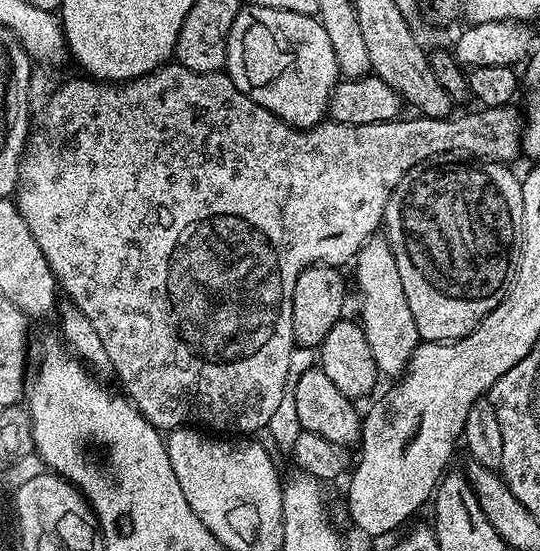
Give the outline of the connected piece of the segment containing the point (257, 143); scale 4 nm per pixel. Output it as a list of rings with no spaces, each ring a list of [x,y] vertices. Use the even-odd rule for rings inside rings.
[[[163,65],[157,71],[151,71],[149,75],[141,75],[139,79],[129,79],[127,83],[115,83],[113,85],[101,81],[95,81],[89,77],[81,77],[82,79],[70,79],[66,84],[55,86],[54,95],[46,102],[46,106],[41,108],[42,127],[35,126],[32,134],[26,144],[26,153],[22,156],[22,164],[18,170],[18,186],[16,188],[16,206],[26,224],[32,233],[32,237],[36,237],[36,245],[40,245],[40,249],[44,253],[44,257],[48,261],[48,265],[52,269],[55,280],[61,289],[61,292],[80,309],[80,313],[84,313],[84,317],[88,317],[88,321],[92,321],[92,325],[96,329],[96,334],[100,337],[100,342],[104,344],[104,349],[108,352],[108,361],[112,361],[114,366],[113,374],[118,375],[122,381],[125,398],[137,407],[138,411],[163,433],[169,433],[175,427],[185,427],[187,425],[197,425],[202,429],[209,429],[214,433],[254,433],[250,431],[258,431],[269,428],[272,413],[276,413],[276,408],[280,406],[280,397],[284,397],[284,389],[286,388],[286,378],[288,377],[288,357],[292,353],[292,349],[296,346],[294,334],[292,333],[292,289],[296,289],[296,277],[300,277],[300,273],[304,268],[311,265],[325,265],[328,267],[341,268],[342,263],[349,264],[351,260],[358,254],[358,250],[372,238],[373,235],[383,226],[386,218],[386,206],[388,205],[388,197],[394,192],[394,186],[403,179],[413,167],[420,164],[433,161],[439,157],[450,157],[457,153],[462,157],[473,157],[476,159],[489,159],[492,163],[500,163],[503,165],[513,164],[513,159],[519,157],[522,150],[522,129],[524,124],[523,116],[520,114],[519,108],[514,105],[505,107],[482,107],[474,111],[471,115],[458,115],[447,117],[445,119],[433,119],[427,115],[421,117],[413,117],[414,119],[404,119],[405,117],[397,117],[388,120],[386,123],[378,124],[342,124],[333,121],[323,121],[316,127],[307,127],[299,129],[290,127],[280,117],[276,117],[268,109],[264,109],[260,105],[256,105],[256,101],[252,101],[252,97],[248,97],[244,93],[240,93],[240,89],[236,89],[236,85],[230,80],[229,75],[225,73],[207,73],[205,71],[193,71],[187,67],[179,67],[177,65]]]

